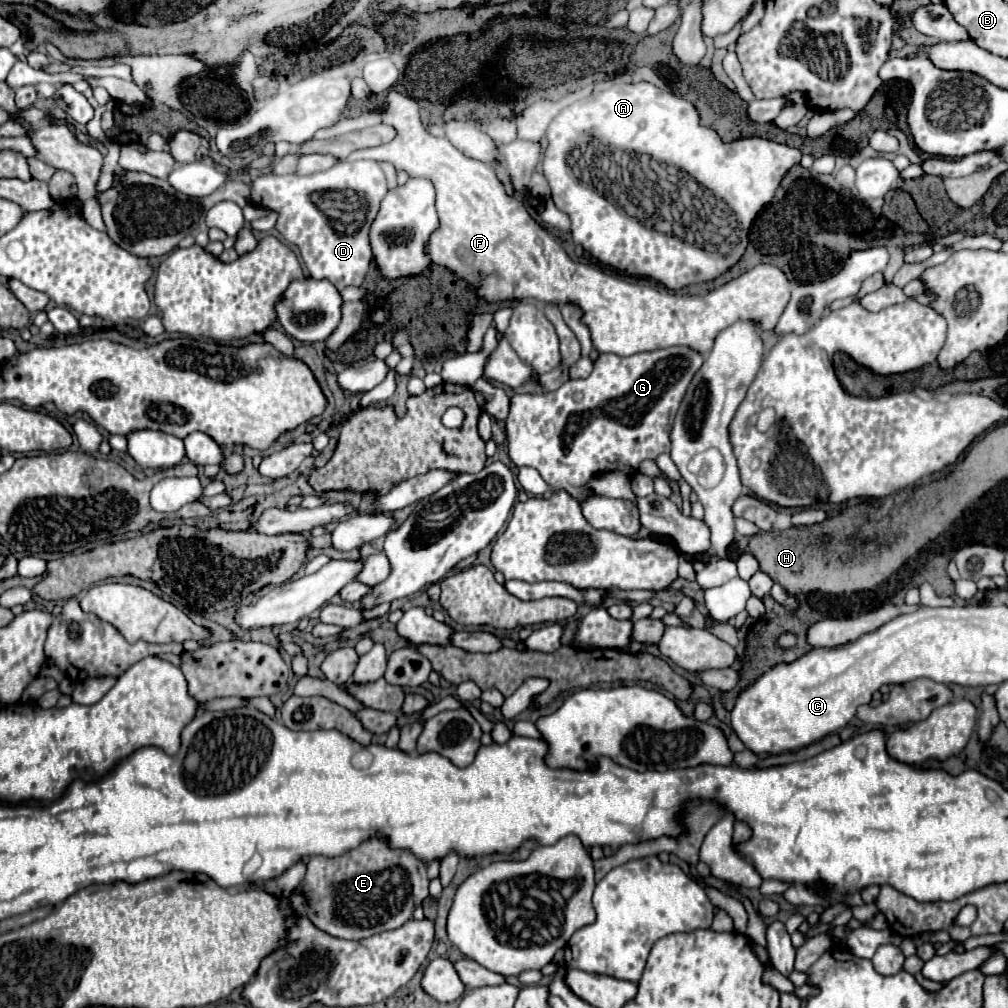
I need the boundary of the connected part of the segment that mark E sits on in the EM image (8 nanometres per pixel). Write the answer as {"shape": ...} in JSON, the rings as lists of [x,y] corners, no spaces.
{"shape":[[[369,839],[343,857],[333,857],[333,859],[311,857],[307,861],[307,875],[301,885],[301,891],[305,897],[301,913],[309,917],[315,927],[319,927],[321,931],[333,937],[363,939],[381,931],[397,929],[403,923],[407,923],[413,917],[415,905],[429,895],[427,887],[429,887],[427,869],[419,859],[415,859],[409,851],[391,849],[381,839]]]}

